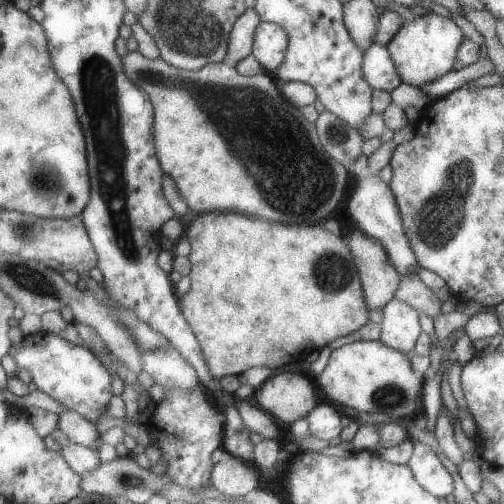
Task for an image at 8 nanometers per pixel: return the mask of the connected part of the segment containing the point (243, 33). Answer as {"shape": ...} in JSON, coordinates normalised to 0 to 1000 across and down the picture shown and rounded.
{"shape":[[[490,16],[488,24],[472,36],[456,65],[452,99],[444,127],[466,133],[494,107],[500,107],[506,60],[516,48],[518,36],[506,16]]]}

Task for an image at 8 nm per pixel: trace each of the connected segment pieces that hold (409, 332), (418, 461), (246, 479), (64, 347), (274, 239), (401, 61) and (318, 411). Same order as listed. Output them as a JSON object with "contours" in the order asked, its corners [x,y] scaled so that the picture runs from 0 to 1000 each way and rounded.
{"contours":[[[[778,593],[760,607],[752,675],[766,687],[815,704],[837,659],[831,617],[798,595]]],[[[825,877],[810,923],[817,931],[821,948],[845,976],[873,988],[901,976],[897,940],[845,879]]],[[[460,903],[442,907],[423,921],[419,960],[452,984],[482,988],[512,968],[516,937],[512,927]]],[[[85,657],[52,665],[38,685],[40,690],[18,694],[18,702],[36,728],[60,738],[73,772],[115,794],[133,812],[149,813],[194,849],[194,839],[214,817],[214,802],[222,794],[222,750],[206,722],[175,688],[151,687],[115,665]]],[[[409,421],[395,425],[381,437],[381,444],[367,464],[379,488],[375,514],[381,520],[381,540],[377,540],[381,571],[369,583],[355,587],[361,623],[383,655],[397,690],[401,690],[401,702],[409,710],[413,734],[425,750],[476,746],[488,734],[496,734],[500,726],[508,726],[508,718],[542,734],[579,718],[607,722],[607,712],[623,694],[633,696],[637,690],[653,687],[667,671],[708,659],[732,637],[732,611],[726,603],[726,591],[722,591],[716,552],[690,480],[681,468],[667,468],[667,464],[643,456],[635,444],[563,448],[563,444],[532,440],[532,437],[512,433],[512,429],[488,429],[488,425],[472,425],[472,421]]],[[[857,26],[806,42],[768,93],[798,163],[837,173],[901,141],[899,131],[907,119],[909,93],[921,75],[917,60],[901,40]]],[[[641,792],[607,829],[617,861],[635,873],[655,875],[679,857],[679,821],[665,804]]]]}

